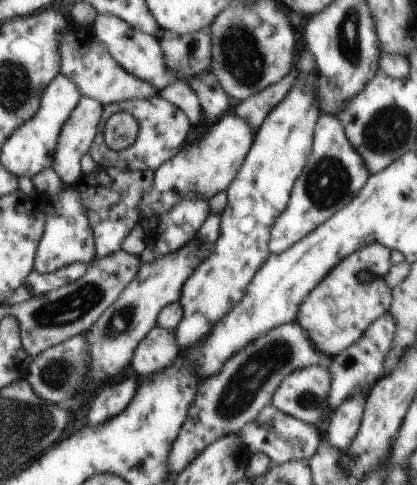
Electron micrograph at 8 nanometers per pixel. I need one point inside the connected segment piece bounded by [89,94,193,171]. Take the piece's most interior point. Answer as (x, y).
(162, 127)

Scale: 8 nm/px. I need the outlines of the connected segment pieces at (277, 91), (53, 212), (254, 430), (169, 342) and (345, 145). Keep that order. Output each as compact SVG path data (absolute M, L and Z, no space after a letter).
M288 73L280 82L271 84L262 90L251 94L246 100L243 100L236 106L235 115L242 120L248 120L252 126L260 126L270 111L284 100L290 88L294 84L294 76Z
M72 186L52 197L47 197L49 210L45 218L45 231L39 242L35 256L35 269L44 273L53 273L75 262L89 265L96 260L96 244L90 220L86 216L86 206L80 200L80 192Z
M272 404L265 406L254 420L245 424L238 435L250 455L266 454L274 465L292 461L308 462L320 446L320 433L317 427L290 414L284 414Z
M156 325L136 347L131 365L137 375L150 375L172 366L178 354L180 348L175 334Z
M320 113L314 130L312 154L308 156L302 174L294 183L288 206L272 227L269 240L270 253L280 254L288 250L336 212L341 211L344 206L352 202L358 191L366 184L368 177L366 164L362 156L348 142L340 120Z

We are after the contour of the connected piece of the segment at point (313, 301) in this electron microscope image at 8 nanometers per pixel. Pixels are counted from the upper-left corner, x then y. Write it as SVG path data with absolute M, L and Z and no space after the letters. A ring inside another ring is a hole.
M372 243L346 256L334 270L308 294L299 306L297 321L310 336L310 342L333 358L352 346L366 332L366 328L386 313L391 305L393 289L386 284L386 274L392 268L391 250L383 244ZM368 272L370 280L362 282L360 274Z

